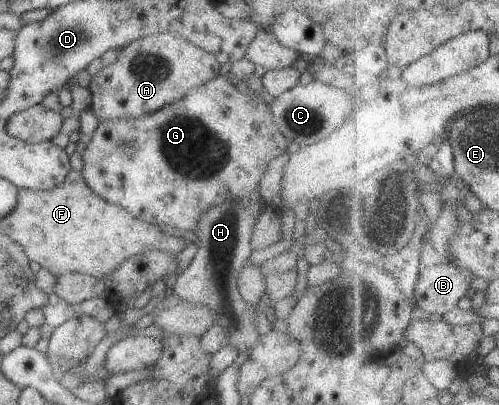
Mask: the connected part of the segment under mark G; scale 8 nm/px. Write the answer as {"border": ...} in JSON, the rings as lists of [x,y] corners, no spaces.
{"border":[[[227,76],[214,77],[211,81],[208,81],[200,86],[193,88],[190,93],[172,103],[172,105],[166,105],[162,109],[158,109],[153,113],[144,115],[138,115],[138,117],[132,117],[130,119],[114,119],[114,121],[99,121],[98,126],[94,129],[94,132],[89,136],[89,142],[86,143],[84,151],[82,151],[81,159],[83,167],[81,170],[82,178],[88,185],[91,191],[94,191],[95,195],[98,195],[100,199],[122,207],[126,211],[130,211],[130,215],[138,221],[146,221],[146,223],[154,223],[154,225],[162,225],[179,230],[188,230],[191,232],[195,230],[195,225],[198,225],[198,217],[200,213],[204,213],[208,207],[214,207],[218,203],[224,202],[224,199],[258,199],[259,195],[259,183],[260,179],[264,177],[264,171],[268,169],[268,163],[280,157],[282,153],[287,152],[287,145],[289,142],[280,134],[280,131],[274,125],[272,121],[272,115],[270,115],[269,105],[266,105],[258,94],[248,91],[242,93],[230,83],[230,79]]]}

